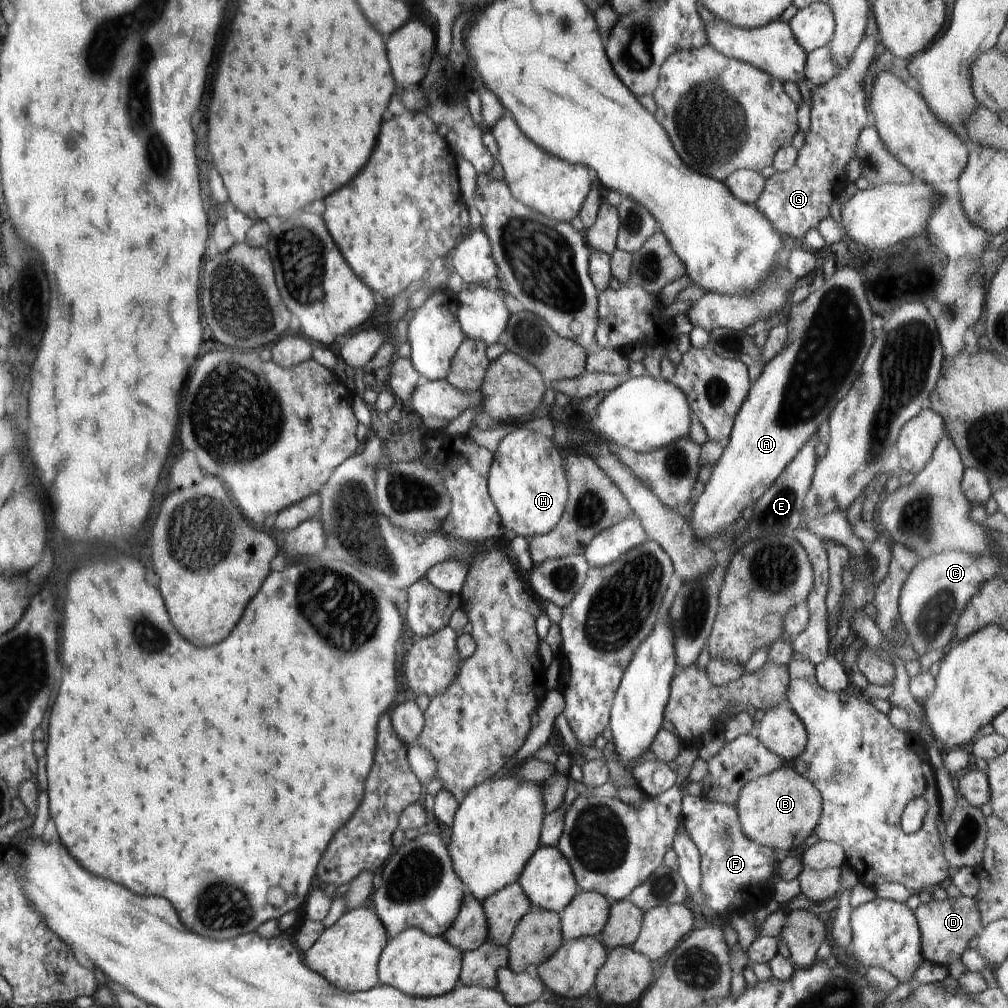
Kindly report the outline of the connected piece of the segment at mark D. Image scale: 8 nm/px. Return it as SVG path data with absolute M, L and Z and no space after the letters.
M961 896L958 899L932 899L928 904L921 904L915 911L920 931L921 954L933 964L948 966L952 961L961 958L966 947L975 944L983 929L979 907L975 898Z

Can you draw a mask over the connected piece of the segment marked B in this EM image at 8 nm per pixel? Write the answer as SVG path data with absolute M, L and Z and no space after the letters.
M785 763L776 772L746 783L734 806L743 833L750 840L789 853L815 832L821 817L822 797L813 782L800 776L792 763Z

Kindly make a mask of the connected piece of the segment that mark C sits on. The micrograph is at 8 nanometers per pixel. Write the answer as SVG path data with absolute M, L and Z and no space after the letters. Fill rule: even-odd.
M960 551L943 552L915 564L902 585L898 614L907 635L907 646L919 656L942 648L948 650L955 643L955 628L967 602L986 582L978 568L979 557Z

